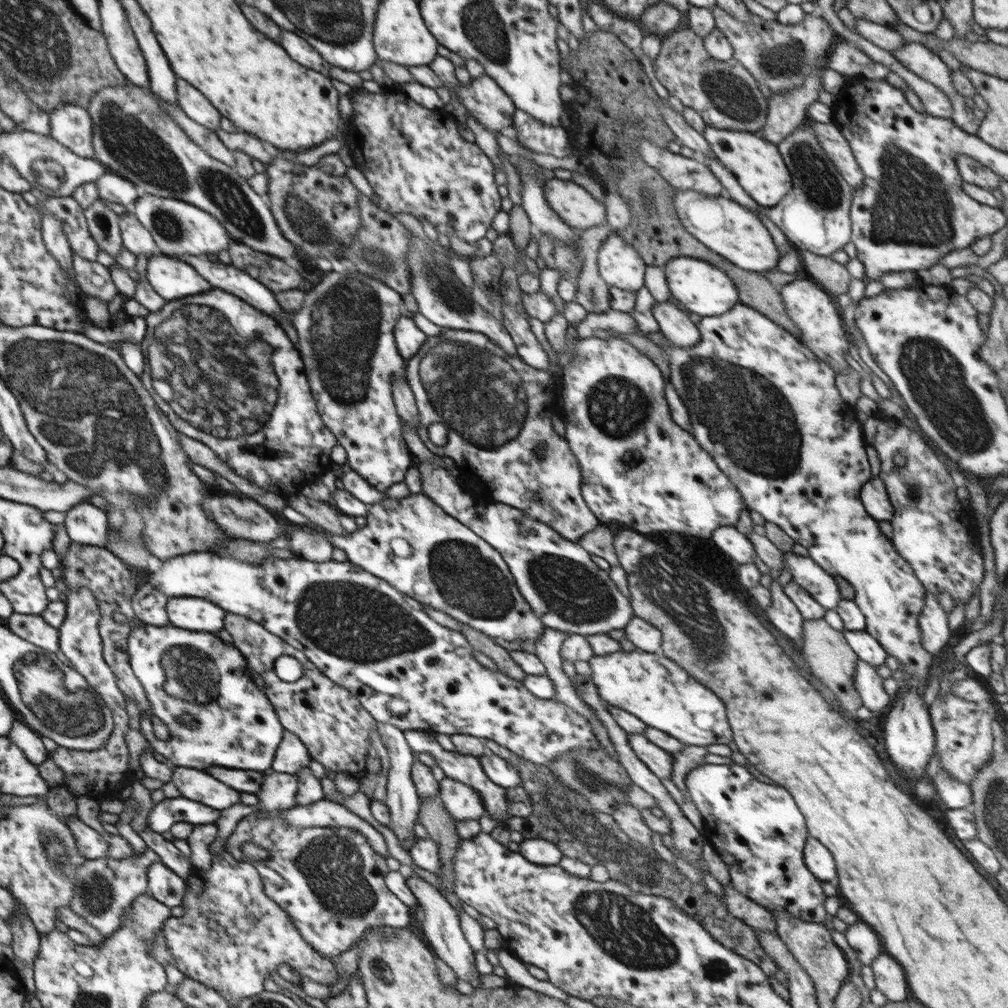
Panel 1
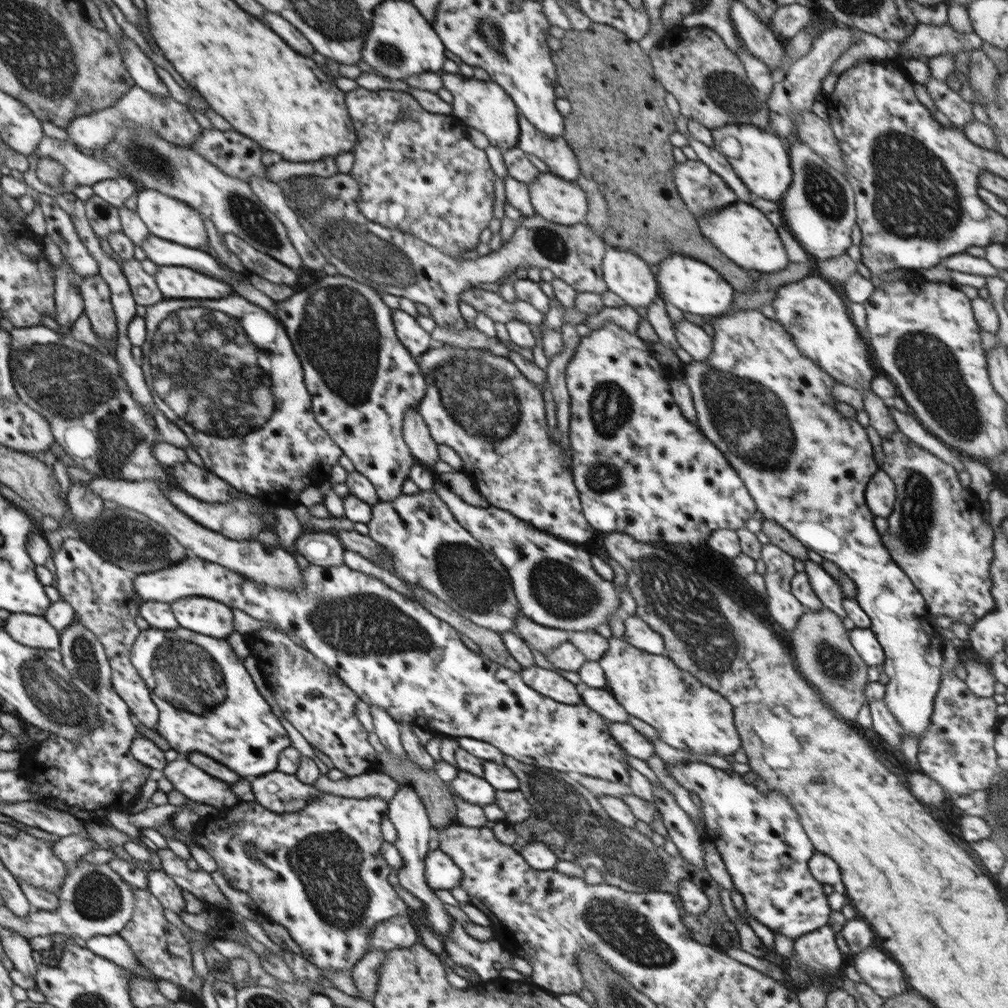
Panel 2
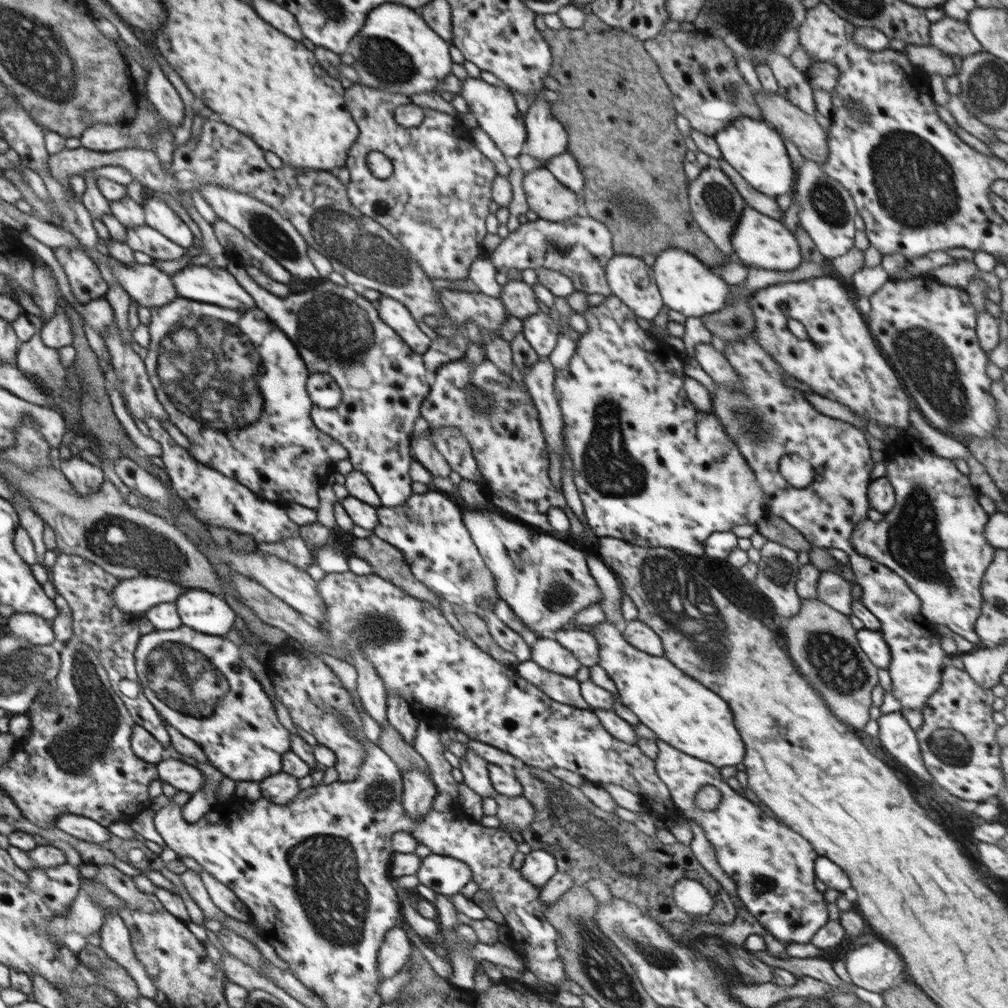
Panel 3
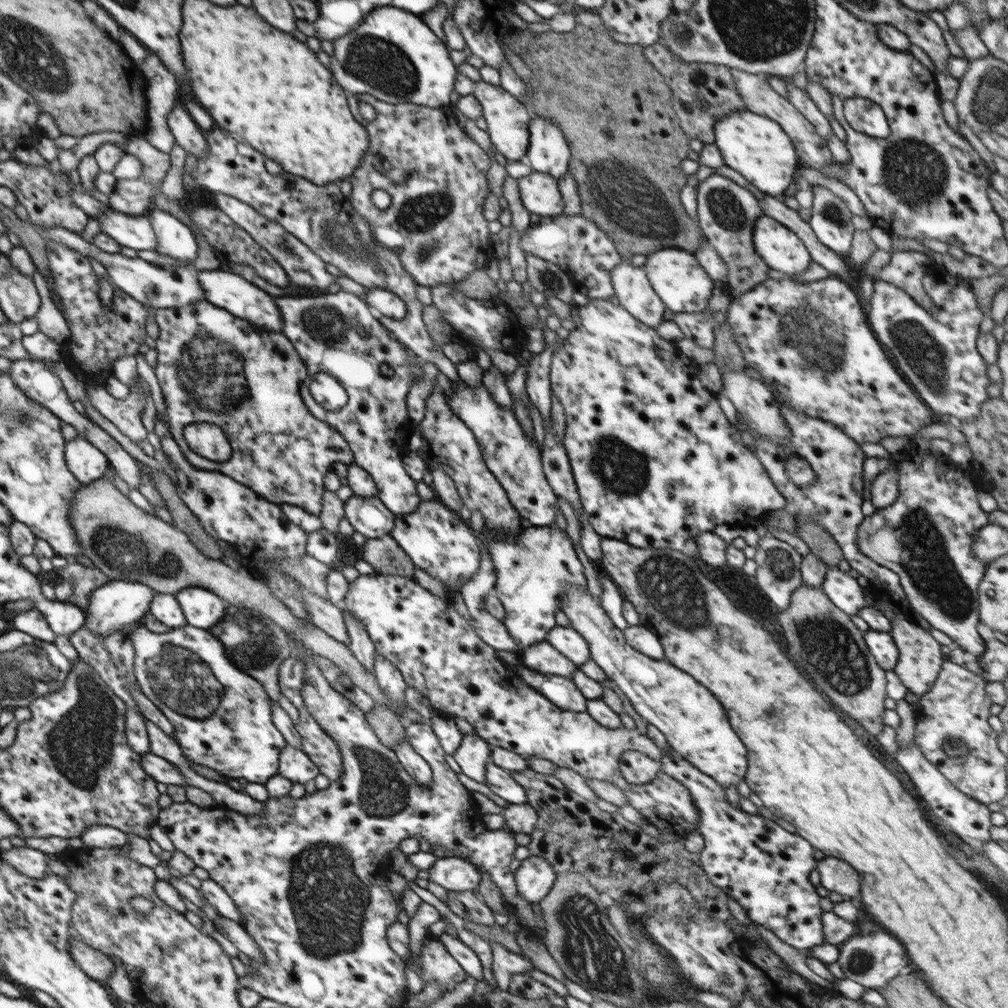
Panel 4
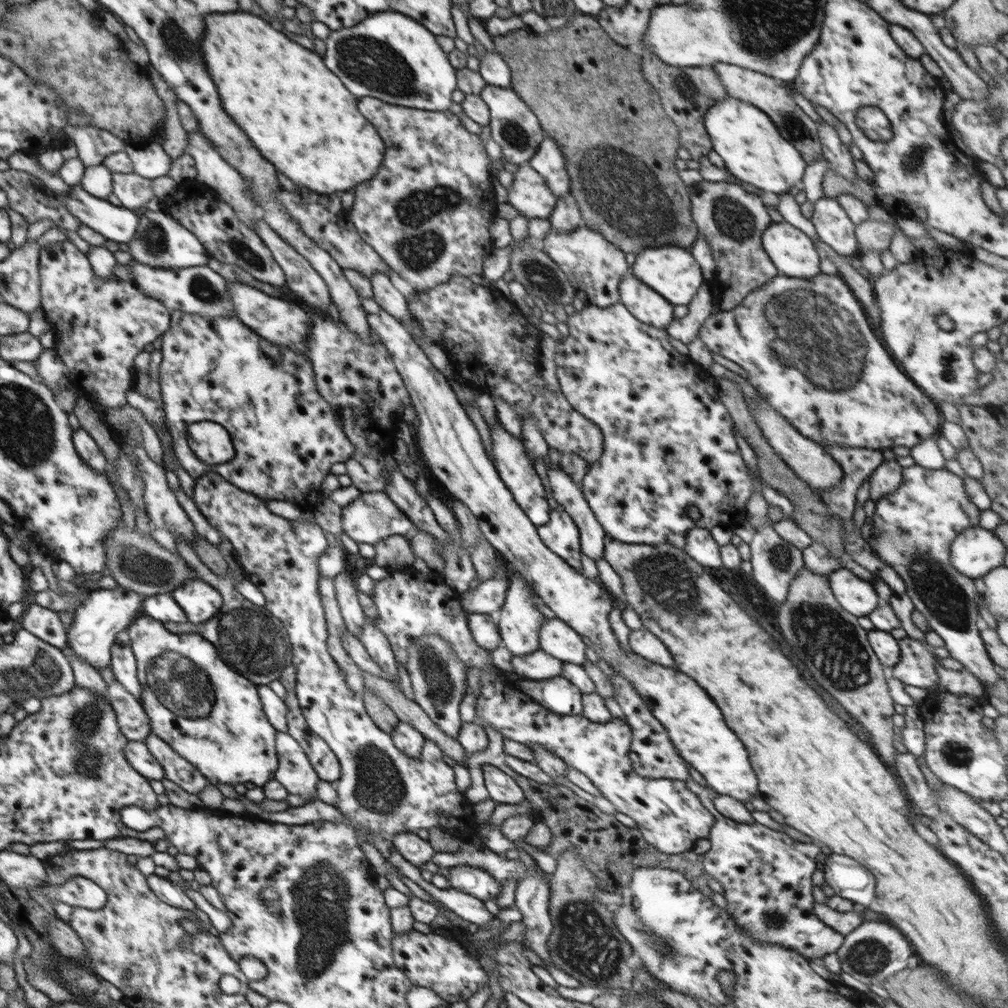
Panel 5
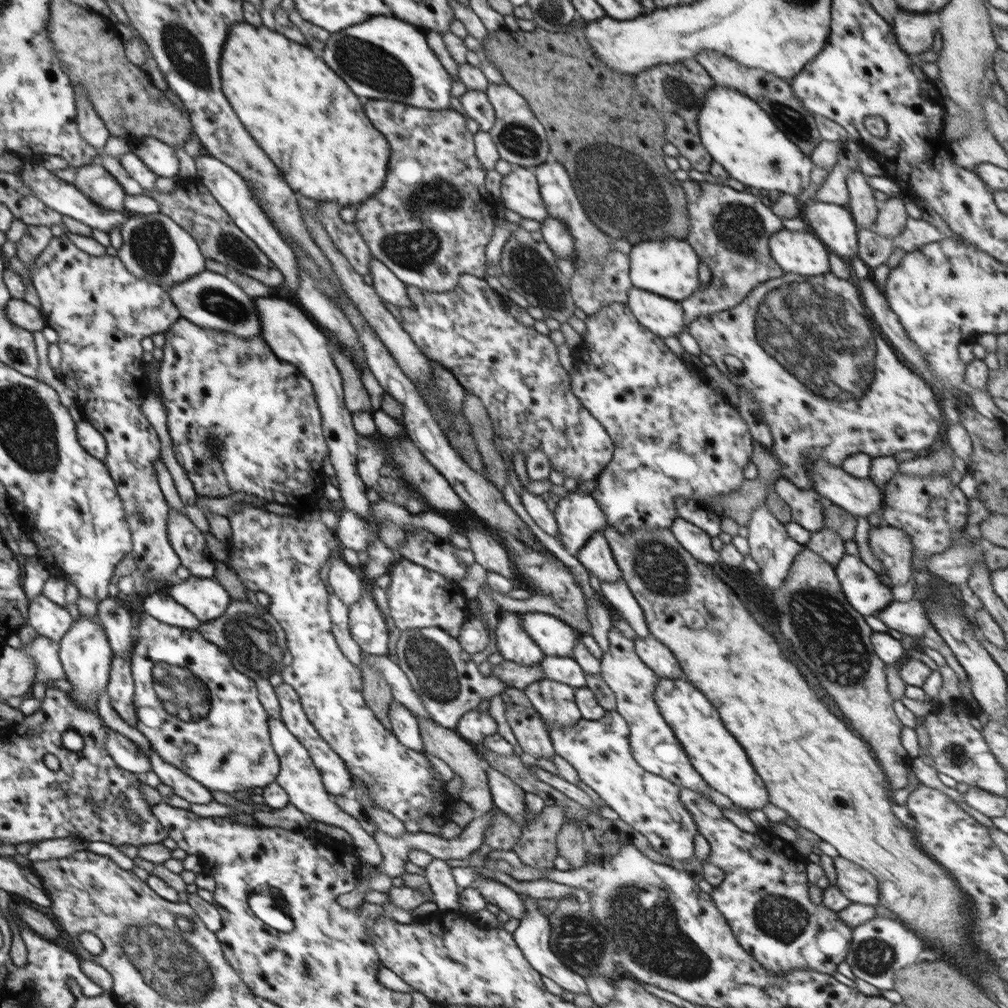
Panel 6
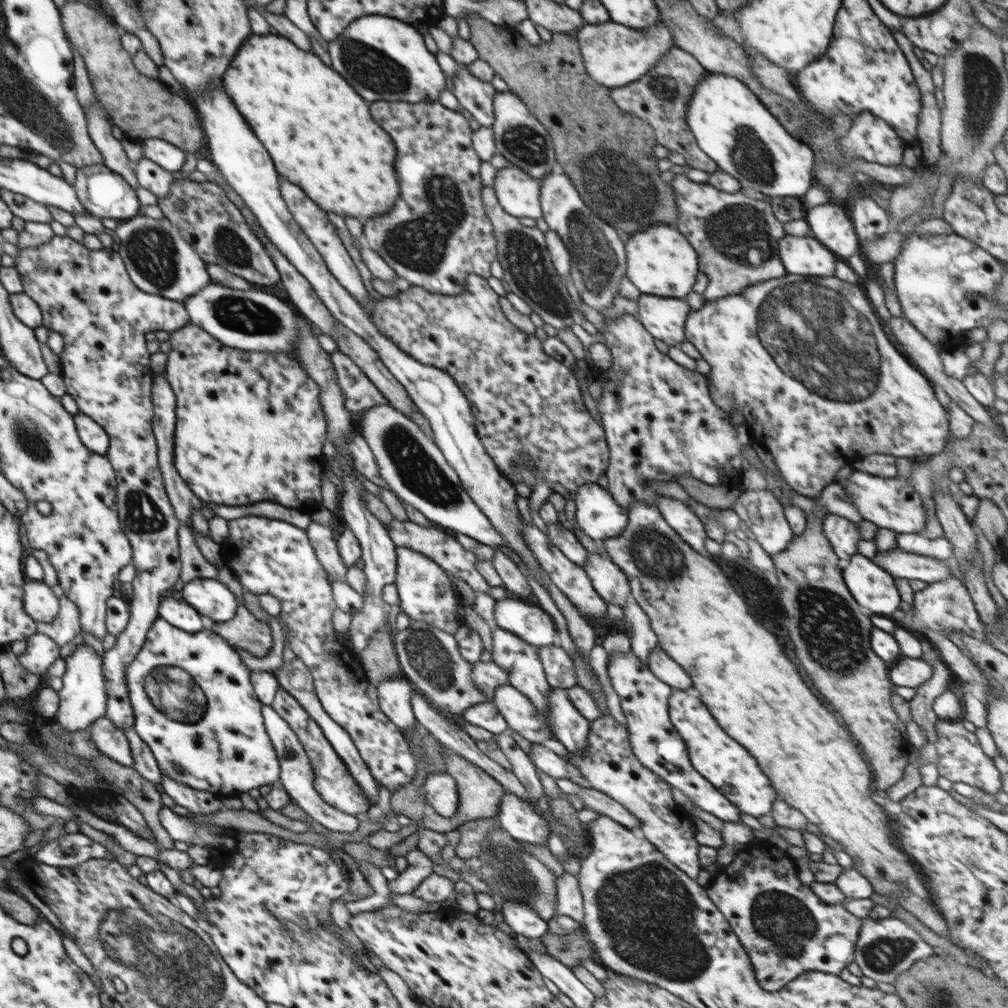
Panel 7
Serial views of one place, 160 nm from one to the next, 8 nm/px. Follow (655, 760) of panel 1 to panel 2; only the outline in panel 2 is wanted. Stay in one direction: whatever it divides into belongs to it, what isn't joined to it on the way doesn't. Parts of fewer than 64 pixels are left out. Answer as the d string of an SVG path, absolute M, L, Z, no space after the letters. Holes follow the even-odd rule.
M610 721L609 731L614 740L630 756L646 761L650 756L654 756L654 745L643 734L640 734L630 723L617 723Z

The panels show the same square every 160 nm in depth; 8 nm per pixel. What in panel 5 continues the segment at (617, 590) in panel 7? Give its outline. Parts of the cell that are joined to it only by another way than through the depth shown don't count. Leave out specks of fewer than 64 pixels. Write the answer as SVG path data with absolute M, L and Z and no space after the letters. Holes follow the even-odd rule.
M552 465L547 475L553 490L552 496L559 505L565 508L566 514L572 517L580 535L581 552L598 561L604 557L604 542L608 539L600 522L592 513L584 498L580 484L574 483L570 476L562 470L561 465L555 469Z

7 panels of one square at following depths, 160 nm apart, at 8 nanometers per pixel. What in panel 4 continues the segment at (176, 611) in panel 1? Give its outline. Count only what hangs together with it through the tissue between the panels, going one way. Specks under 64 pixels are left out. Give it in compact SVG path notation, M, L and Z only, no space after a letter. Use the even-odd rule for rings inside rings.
M189 587L175 595L188 625L210 631L226 612L228 604L204 588Z

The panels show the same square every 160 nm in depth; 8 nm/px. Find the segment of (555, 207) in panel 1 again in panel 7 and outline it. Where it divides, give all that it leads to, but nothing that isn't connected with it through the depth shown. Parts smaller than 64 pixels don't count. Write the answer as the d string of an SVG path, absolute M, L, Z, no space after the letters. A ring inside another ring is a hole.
M513 166L497 170L493 189L500 206L508 214L541 222L541 182L532 179L528 173Z

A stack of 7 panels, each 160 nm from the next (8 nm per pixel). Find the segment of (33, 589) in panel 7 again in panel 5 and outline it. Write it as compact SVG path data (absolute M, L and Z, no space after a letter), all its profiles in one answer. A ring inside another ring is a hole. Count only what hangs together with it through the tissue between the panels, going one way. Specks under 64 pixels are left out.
M33 603L22 616L22 628L34 634L38 640L60 650L67 646L67 632L59 612Z

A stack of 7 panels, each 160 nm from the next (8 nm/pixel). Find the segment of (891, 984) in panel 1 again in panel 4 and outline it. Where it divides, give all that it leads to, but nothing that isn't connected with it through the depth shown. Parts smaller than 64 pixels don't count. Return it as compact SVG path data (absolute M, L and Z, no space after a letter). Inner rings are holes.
M874 932L874 934L853 935L839 946L840 964L846 979L854 980L868 989L885 988L893 983L894 978L902 973L902 968L908 966L904 946L890 936L888 932Z

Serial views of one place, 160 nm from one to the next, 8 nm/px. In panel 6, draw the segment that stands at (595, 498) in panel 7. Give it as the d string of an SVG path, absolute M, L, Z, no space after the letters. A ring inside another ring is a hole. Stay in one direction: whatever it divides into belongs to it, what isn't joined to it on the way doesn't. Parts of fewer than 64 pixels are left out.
M567 492L553 511L558 524L558 541L572 556L590 540L592 534L607 527L606 516L591 493Z

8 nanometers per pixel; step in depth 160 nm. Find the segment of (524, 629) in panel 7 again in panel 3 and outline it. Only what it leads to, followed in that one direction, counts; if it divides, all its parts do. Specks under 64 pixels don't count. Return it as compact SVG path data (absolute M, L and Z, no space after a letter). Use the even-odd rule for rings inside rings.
M567 627L554 631L550 636L570 651L581 665L590 668L599 662L600 648L592 633Z

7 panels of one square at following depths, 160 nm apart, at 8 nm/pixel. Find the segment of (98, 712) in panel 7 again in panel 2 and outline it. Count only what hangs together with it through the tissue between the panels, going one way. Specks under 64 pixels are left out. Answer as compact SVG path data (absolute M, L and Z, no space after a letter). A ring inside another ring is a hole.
M189 554L186 556L184 561L180 561L158 571L136 575L133 577L133 580L134 593L136 593L136 597L140 597L143 602L156 600L156 602L162 603L170 602L170 605L172 605L174 600L184 598L184 596L206 596L206 598L220 600L222 604L230 606L230 608L239 608L240 610L246 612L246 614L252 616L252 618L256 618L256 620L272 622L277 624L280 628L282 628L282 630L290 630L292 634L296 634L297 637L300 637L304 641L304 648L306 648L312 656L316 656L316 658L318 658L324 666L327 666L330 671L338 675L339 678L348 685L348 688L351 688L357 694L358 698L370 705L380 705L390 713L390 716L396 722L412 723L416 728L421 727L422 730L424 730L424 732L429 736L441 735L443 737L451 738L475 738L476 740L482 740L482 742L492 744L492 746L499 748L505 756L511 756L524 764L558 770L571 775L590 775L594 778L601 778L602 780L629 784L629 765L628 760L626 759L626 753L624 753L625 750L616 742L616 740L614 740L614 737L611 736L607 721L601 717L600 714L594 712L589 706L586 706L583 702L580 704L564 704L554 700L553 698L544 696L537 690L530 688L529 685L522 680L519 672L491 662L485 655L472 652L472 650L469 650L467 646L462 643L460 635L458 635L459 632L455 628L452 628L450 624L440 620L437 616L428 612L428 610L426 610L426 608L422 605L396 592L396 590L393 590L390 586L387 586L376 577L352 570L345 565L330 567L310 565L303 570L302 578L304 578L304 587L302 587L302 589L281 591L276 587L262 585L250 579L246 579L244 576L234 573L232 570L226 569L220 564L196 558Z

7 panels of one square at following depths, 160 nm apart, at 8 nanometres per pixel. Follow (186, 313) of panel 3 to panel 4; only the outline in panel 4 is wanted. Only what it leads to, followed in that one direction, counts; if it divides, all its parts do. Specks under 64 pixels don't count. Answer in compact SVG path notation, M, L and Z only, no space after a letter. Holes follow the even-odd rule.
M195 302L180 308L155 309L153 317L160 330L158 339L155 341L157 365L154 370L166 404L172 440L176 441L185 459L201 471L221 472L277 505L293 504L310 514L319 516L325 491L324 477L332 470L334 463L343 462L347 465L354 463L354 455L344 437L326 421L318 420L318 417L309 411L308 402L306 404L302 402L300 384L304 382L304 378L307 381L310 376L307 366L288 337L283 332L273 330L264 332L258 328L250 328L246 320L238 320L230 312L210 302L198 302L198 304ZM204 336L212 336L212 338L204 338ZM217 340L221 343L218 344ZM235 350L238 350L242 356ZM224 357L237 357L238 360L244 360L244 373L243 370L239 370L237 374L228 372L229 368L226 367L228 364ZM188 371L193 371L195 375L189 376ZM228 384L232 385L231 389ZM247 391L248 396L246 396ZM241 400L242 402L238 402ZM199 422L217 424L224 431L232 449L228 460L214 462L190 450L183 430L185 426Z

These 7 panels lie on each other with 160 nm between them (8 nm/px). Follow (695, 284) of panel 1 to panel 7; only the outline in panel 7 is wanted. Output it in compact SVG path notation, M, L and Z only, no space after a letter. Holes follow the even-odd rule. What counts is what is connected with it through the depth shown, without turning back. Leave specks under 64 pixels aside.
M654 223L630 234L625 243L627 277L641 293L684 299L692 290L699 273L697 252L689 240L675 227Z

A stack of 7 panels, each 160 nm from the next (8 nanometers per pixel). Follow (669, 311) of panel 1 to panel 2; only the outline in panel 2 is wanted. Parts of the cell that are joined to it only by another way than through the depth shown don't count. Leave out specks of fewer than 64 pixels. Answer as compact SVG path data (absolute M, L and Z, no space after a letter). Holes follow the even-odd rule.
M687 320L672 324L675 336L680 346L692 356L694 360L702 362L709 358L713 351L713 338L706 335L700 326L691 324Z

